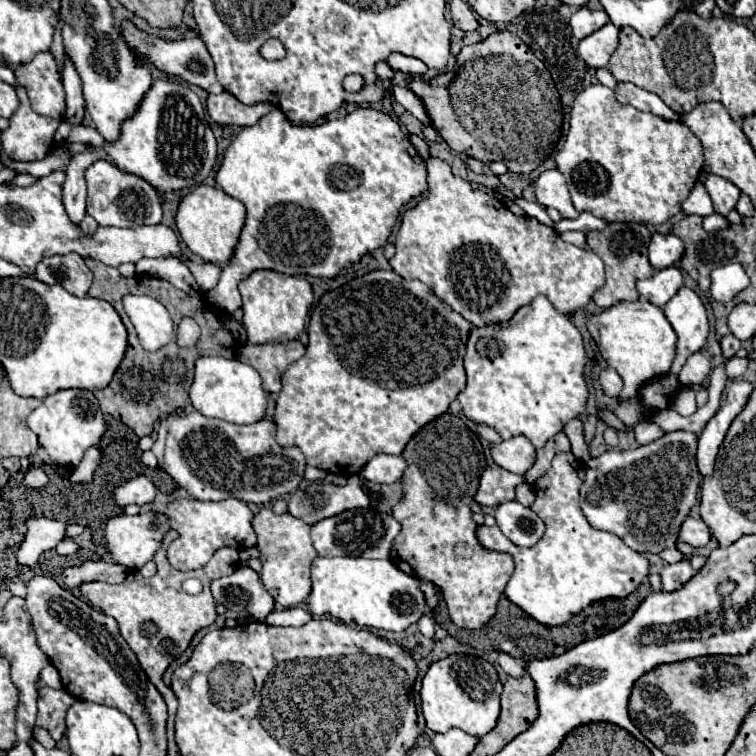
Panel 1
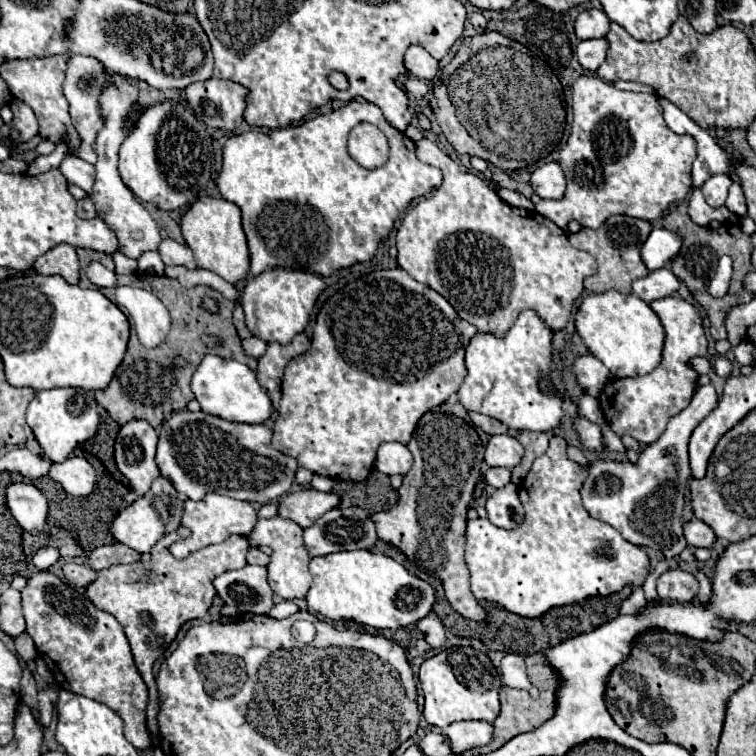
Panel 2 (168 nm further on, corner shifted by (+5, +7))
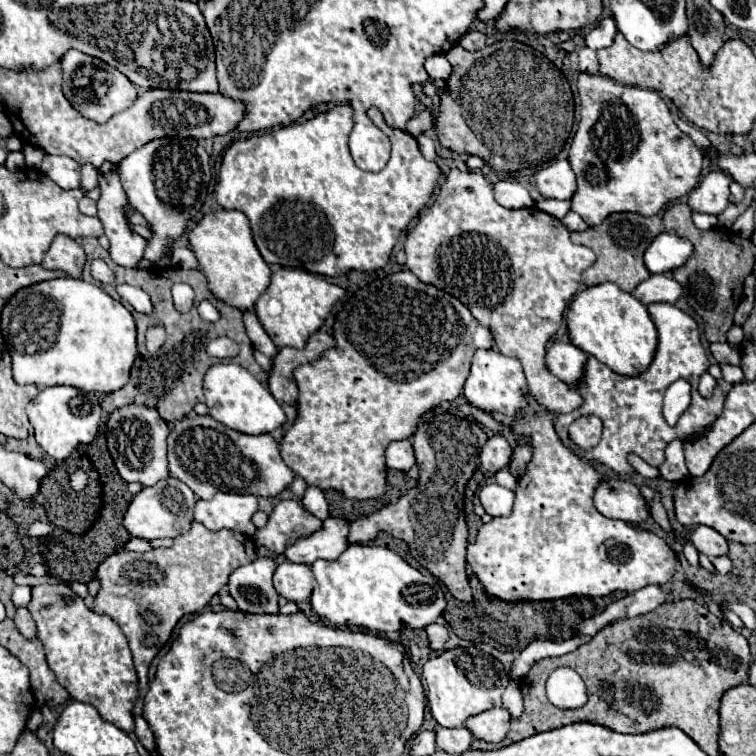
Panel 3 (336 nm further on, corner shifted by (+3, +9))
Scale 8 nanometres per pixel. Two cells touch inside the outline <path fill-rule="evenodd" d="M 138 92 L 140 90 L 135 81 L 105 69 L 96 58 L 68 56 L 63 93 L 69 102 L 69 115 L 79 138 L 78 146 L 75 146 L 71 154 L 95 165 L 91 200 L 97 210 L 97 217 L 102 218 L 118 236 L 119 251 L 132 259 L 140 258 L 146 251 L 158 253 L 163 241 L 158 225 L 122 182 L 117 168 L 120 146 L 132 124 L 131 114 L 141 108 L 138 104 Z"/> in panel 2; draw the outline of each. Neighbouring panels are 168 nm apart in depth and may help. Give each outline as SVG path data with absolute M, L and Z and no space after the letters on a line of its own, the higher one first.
M84 55L68 56L63 93L66 101L69 102L69 115L79 138L78 146L75 146L71 154L92 165L95 165L97 161L97 153L94 149L95 140L98 131L103 128L98 100L102 89L106 86L105 67L99 60Z
M105 69L107 86L102 89L99 96L99 110L103 120L103 128L98 131L94 149L97 153L95 162L95 184L91 200L97 210L97 217L102 218L110 226L119 240L119 251L128 258L138 259L146 251L158 253L163 236L160 235L158 225L149 212L134 198L133 192L122 182L118 171L119 149L124 143L127 129L132 124L131 114L140 110L138 92L135 81L122 76L122 74Z

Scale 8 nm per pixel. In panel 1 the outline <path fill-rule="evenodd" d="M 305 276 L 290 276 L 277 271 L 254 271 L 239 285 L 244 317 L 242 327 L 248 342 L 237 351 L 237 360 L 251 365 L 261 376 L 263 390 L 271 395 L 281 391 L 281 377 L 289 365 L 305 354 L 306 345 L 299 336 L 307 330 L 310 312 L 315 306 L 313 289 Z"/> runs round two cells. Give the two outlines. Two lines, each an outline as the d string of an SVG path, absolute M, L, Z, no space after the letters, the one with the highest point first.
M254 271L239 285L244 317L242 327L253 344L287 343L298 340L307 330L310 312L315 306L313 289L305 276L290 276L277 271Z
M300 339L287 343L246 343L238 348L236 359L257 370L263 390L275 396L281 391L283 372L301 358L305 350L306 345Z

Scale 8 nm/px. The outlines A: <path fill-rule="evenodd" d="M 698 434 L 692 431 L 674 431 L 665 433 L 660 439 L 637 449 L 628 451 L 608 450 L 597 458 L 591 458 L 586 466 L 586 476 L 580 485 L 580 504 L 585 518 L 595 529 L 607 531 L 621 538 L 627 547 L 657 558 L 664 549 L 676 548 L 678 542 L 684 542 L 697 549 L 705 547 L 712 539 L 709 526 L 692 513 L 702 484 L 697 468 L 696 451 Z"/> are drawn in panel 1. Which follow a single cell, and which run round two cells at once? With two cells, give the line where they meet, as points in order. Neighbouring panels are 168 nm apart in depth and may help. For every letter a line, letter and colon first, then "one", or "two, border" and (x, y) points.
A: two, border (691, 512), (679, 529), (678, 539), (680, 541)

